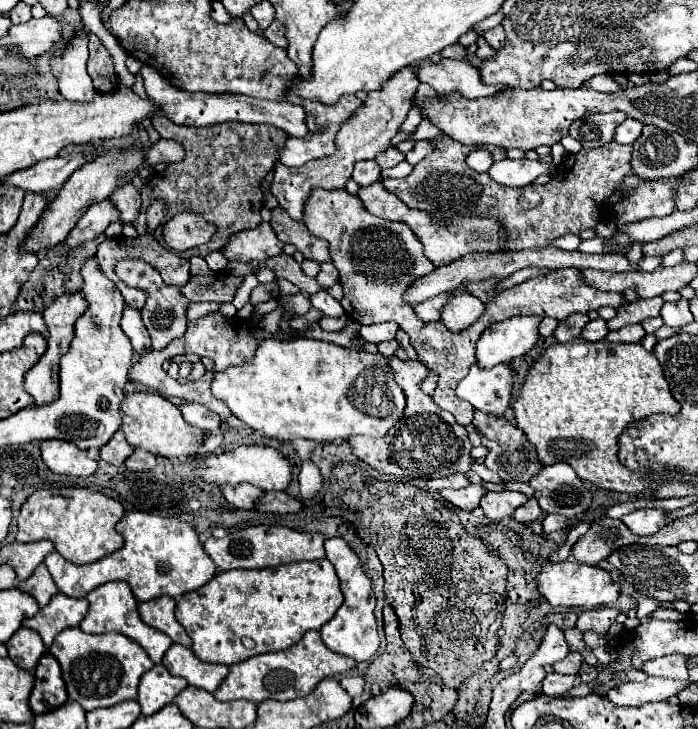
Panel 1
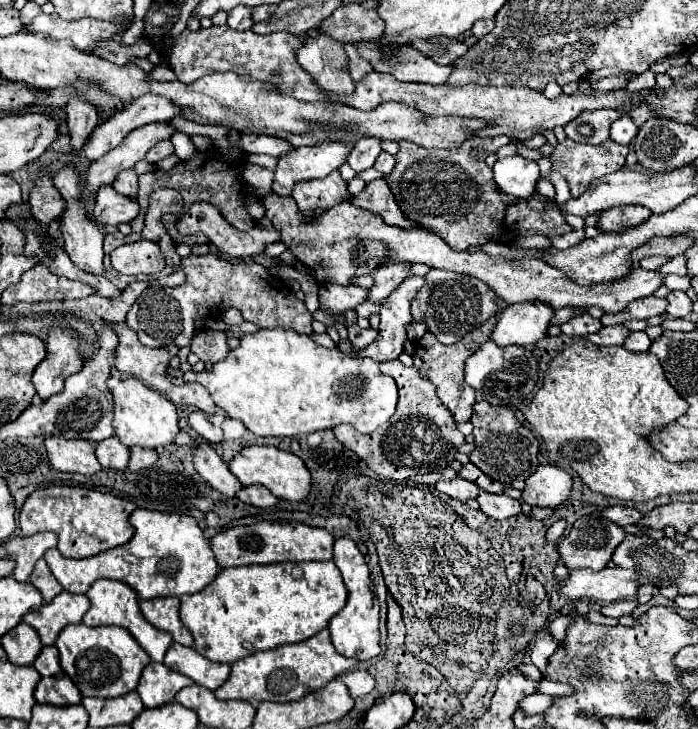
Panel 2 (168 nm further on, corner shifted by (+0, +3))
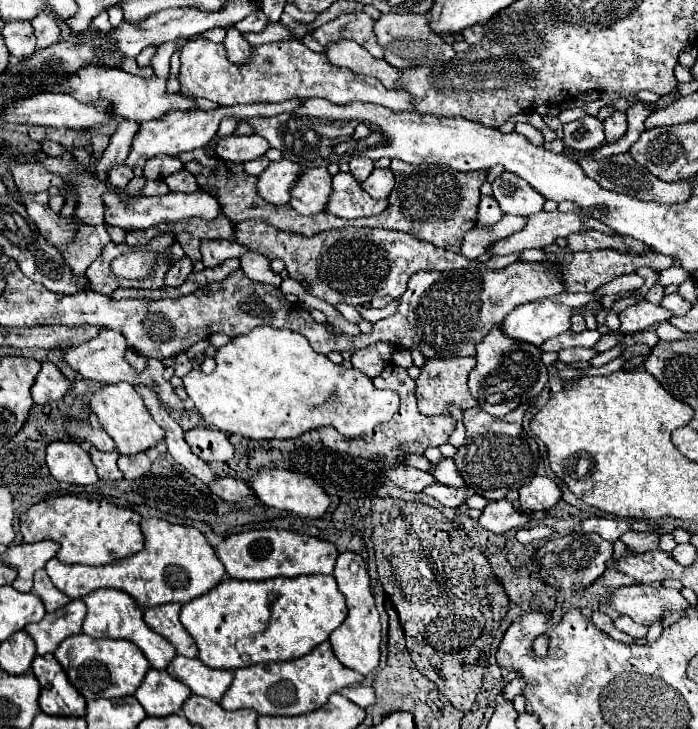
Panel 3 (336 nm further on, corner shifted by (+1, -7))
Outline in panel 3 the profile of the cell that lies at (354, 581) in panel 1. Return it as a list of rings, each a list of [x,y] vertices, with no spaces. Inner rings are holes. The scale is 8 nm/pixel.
[[[342,552],[336,560],[336,568],[332,574],[338,582],[340,592],[346,596],[346,606],[348,606],[348,618],[340,628],[336,628],[330,634],[332,650],[344,666],[368,676],[378,666],[380,660],[380,618],[374,604],[374,596],[370,592],[370,578],[366,572],[366,564],[360,554]]]

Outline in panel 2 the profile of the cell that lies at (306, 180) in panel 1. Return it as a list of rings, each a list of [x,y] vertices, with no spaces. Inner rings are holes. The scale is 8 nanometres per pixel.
[[[323,142],[315,146],[295,148],[291,154],[285,154],[277,160],[277,170],[273,178],[273,192],[279,196],[291,196],[293,184],[299,180],[325,178],[337,170],[349,156],[351,144],[347,142]]]

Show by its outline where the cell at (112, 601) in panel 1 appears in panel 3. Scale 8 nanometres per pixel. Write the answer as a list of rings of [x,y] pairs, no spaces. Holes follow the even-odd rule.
[[[94,590],[94,592],[86,594],[82,600],[88,606],[88,614],[84,618],[84,628],[82,628],[84,634],[88,634],[92,638],[130,640],[132,644],[136,644],[142,650],[142,654],[148,658],[150,666],[156,670],[164,670],[176,656],[176,650],[172,648],[172,644],[168,644],[168,640],[164,640],[160,634],[156,634],[152,628],[146,626],[146,622],[142,620],[142,610],[138,608],[138,604],[134,600],[130,600],[130,596],[126,592]]]

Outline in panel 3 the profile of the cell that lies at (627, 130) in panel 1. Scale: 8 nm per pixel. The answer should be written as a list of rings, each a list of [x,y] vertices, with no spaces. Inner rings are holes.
[[[614,112],[610,118],[604,120],[604,134],[606,134],[606,142],[614,144],[618,142],[624,134],[626,134],[628,122],[626,122],[626,114],[624,112]]]

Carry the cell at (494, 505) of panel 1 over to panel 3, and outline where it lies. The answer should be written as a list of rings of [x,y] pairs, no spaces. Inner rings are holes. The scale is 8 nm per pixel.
[[[508,500],[490,502],[480,516],[480,524],[494,534],[504,534],[512,528],[524,528],[530,524],[530,520],[532,518],[528,514],[516,512]]]

